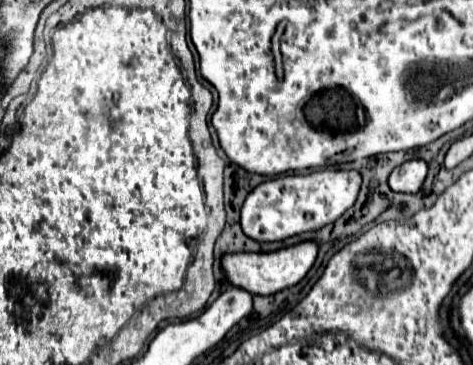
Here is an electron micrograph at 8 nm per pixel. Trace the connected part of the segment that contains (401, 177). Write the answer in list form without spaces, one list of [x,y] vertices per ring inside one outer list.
[[[424,159],[406,161],[390,173],[388,185],[392,191],[398,191],[398,193],[420,191],[422,183],[426,179],[426,171],[428,171],[428,163]]]

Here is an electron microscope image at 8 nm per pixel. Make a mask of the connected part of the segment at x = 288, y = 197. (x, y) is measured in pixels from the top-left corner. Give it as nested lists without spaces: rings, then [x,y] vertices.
[[[318,169],[306,175],[282,175],[254,187],[242,205],[242,229],[256,241],[280,241],[334,223],[356,203],[362,185],[358,171]]]

